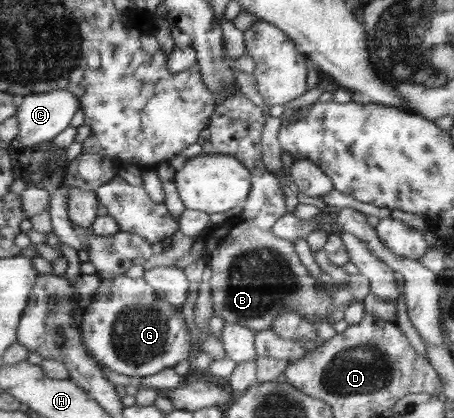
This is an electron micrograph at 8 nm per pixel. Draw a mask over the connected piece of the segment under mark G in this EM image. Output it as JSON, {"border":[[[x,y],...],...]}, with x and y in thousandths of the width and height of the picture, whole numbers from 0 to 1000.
{"border":[[[273,656],[256,665],[222,667],[207,718],[198,730],[187,732],[176,775],[185,830],[240,888],[311,904],[348,895],[363,883],[383,880],[416,854],[421,799],[399,744],[399,737],[361,722],[317,663],[295,667]]]}

